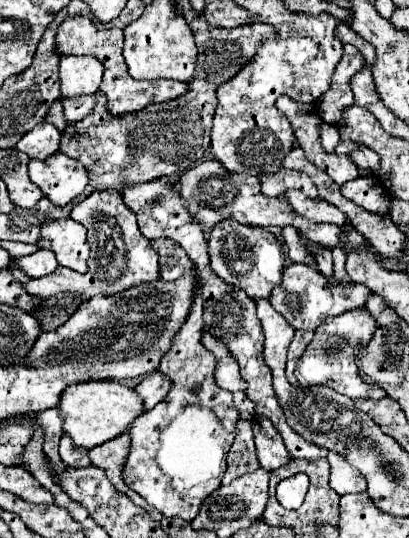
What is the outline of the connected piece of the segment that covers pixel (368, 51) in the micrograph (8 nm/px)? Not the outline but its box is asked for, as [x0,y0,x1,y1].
[341,40,375,68]

